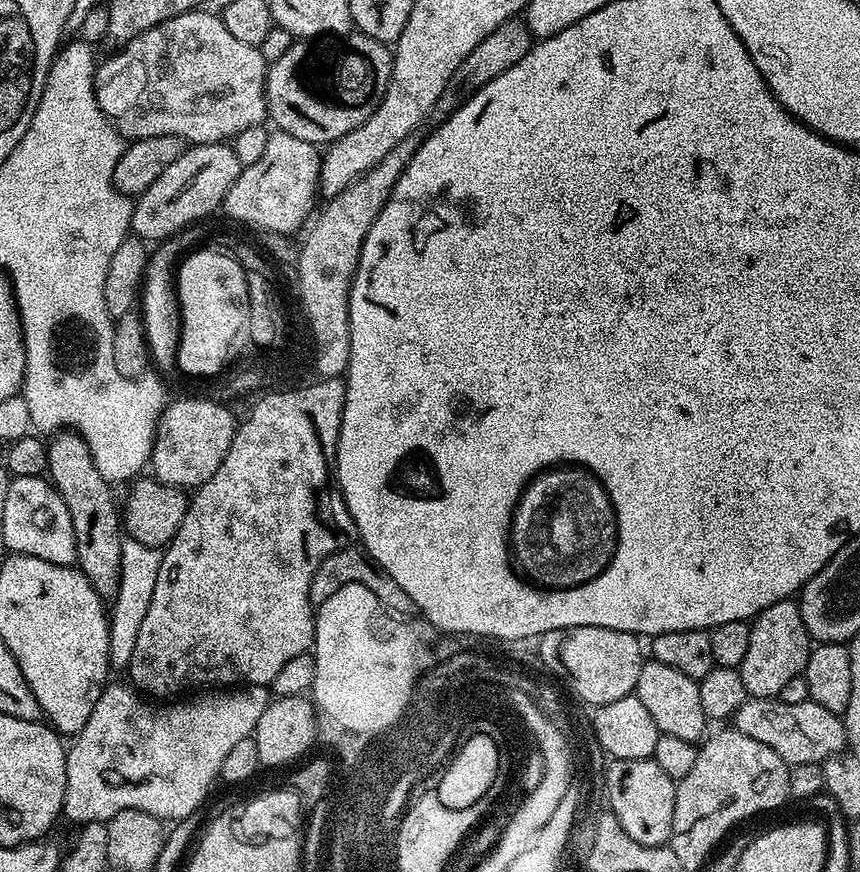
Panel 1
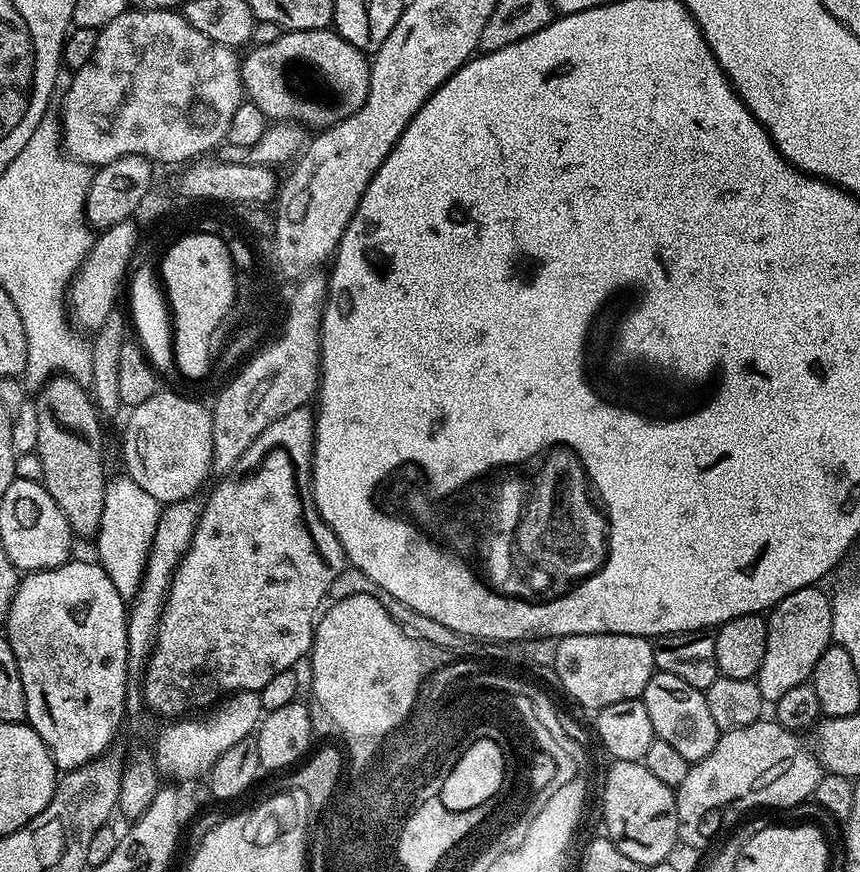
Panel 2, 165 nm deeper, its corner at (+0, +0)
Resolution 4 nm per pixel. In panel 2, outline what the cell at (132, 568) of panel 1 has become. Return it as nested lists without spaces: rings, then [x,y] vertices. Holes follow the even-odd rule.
[[[119,474],[104,485],[104,509],[100,531],[94,537],[96,548],[100,551],[98,562],[106,570],[114,590],[125,598],[135,597],[144,577],[144,567],[154,542],[154,530],[158,526],[161,505],[138,482],[126,474]]]

